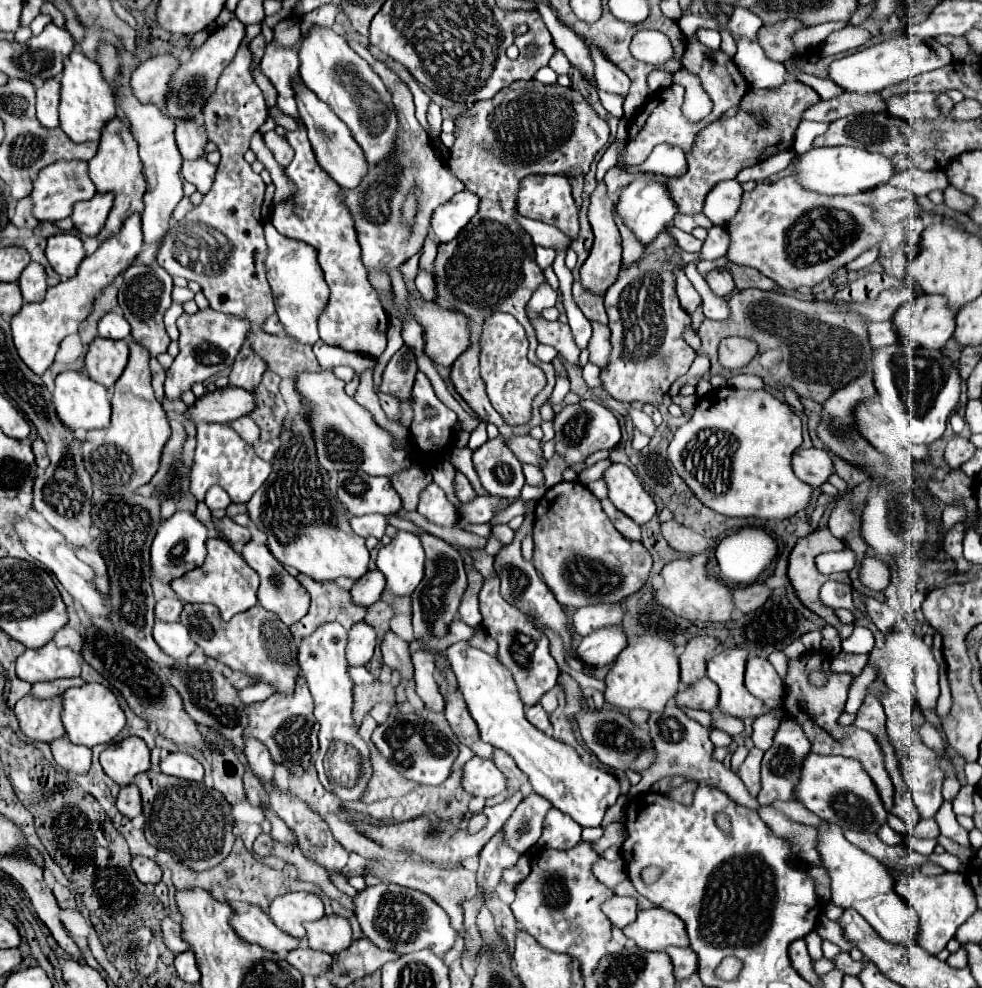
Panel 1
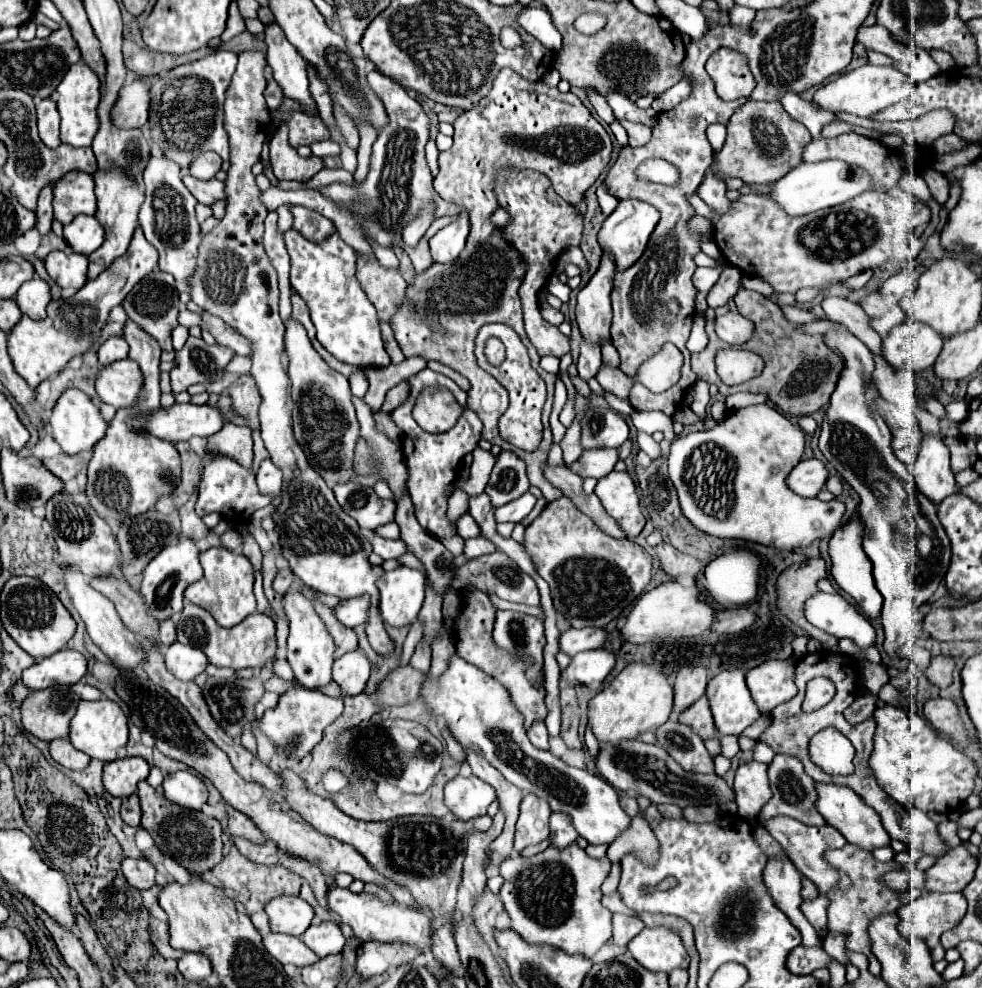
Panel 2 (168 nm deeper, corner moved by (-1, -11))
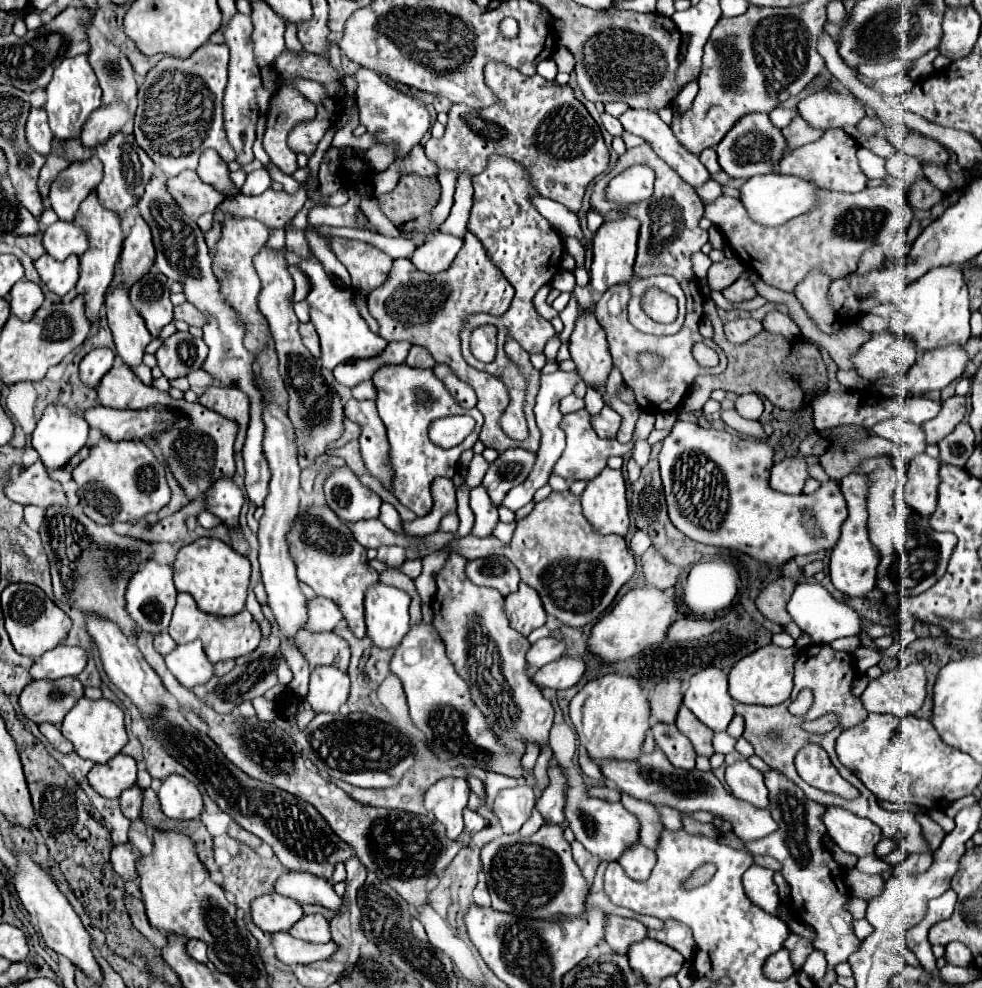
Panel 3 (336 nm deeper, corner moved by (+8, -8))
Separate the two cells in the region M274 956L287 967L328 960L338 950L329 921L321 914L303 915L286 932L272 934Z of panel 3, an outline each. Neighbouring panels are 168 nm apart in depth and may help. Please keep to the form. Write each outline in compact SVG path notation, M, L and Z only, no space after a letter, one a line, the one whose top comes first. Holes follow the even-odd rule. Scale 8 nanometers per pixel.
M321 914L303 915L289 930L293 937L313 943L327 943L332 940L329 921Z
M289 931L272 934L274 956L287 967L313 964L321 960L328 960L338 950L335 941L327 943L313 943L293 937Z

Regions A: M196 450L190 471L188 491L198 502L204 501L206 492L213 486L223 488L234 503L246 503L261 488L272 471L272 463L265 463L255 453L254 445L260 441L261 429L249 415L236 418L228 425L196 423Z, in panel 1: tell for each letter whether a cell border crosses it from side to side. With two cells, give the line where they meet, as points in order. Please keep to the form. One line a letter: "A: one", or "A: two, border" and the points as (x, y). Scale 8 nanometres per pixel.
A: two, border (227, 425), (247, 443), (253, 445)

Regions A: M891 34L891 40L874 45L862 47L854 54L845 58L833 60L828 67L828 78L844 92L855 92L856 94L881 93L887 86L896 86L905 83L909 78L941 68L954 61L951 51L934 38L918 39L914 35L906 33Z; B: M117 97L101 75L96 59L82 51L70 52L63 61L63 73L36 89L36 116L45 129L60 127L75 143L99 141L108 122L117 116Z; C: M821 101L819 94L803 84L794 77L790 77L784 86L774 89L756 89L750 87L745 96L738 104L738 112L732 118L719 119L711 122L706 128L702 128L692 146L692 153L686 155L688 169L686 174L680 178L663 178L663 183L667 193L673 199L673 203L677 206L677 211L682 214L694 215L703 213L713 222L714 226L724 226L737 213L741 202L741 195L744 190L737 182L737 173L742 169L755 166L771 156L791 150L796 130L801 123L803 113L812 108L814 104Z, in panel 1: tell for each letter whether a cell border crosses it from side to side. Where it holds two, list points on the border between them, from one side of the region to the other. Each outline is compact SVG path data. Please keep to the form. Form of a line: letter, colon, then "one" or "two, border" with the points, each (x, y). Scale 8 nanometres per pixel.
A: one
B: two, border (58, 78), (57, 81), (60, 84), (60, 89), (57, 112), (60, 126)
C: two, border (735, 179), (729, 178), (718, 182), (704, 196), (702, 211)

